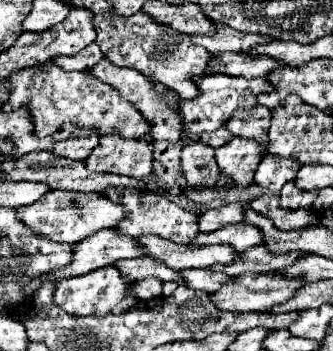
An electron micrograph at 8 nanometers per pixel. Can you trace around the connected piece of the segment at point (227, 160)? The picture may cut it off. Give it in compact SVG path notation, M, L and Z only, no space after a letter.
M236 136L230 144L216 148L216 162L224 174L234 178L236 186L248 186L260 164L260 146L256 140Z

